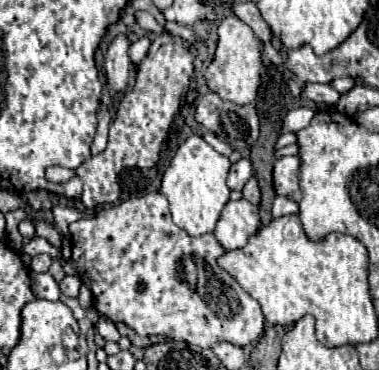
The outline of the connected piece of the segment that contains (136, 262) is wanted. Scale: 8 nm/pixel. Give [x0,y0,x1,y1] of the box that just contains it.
[69,193,263,349]

